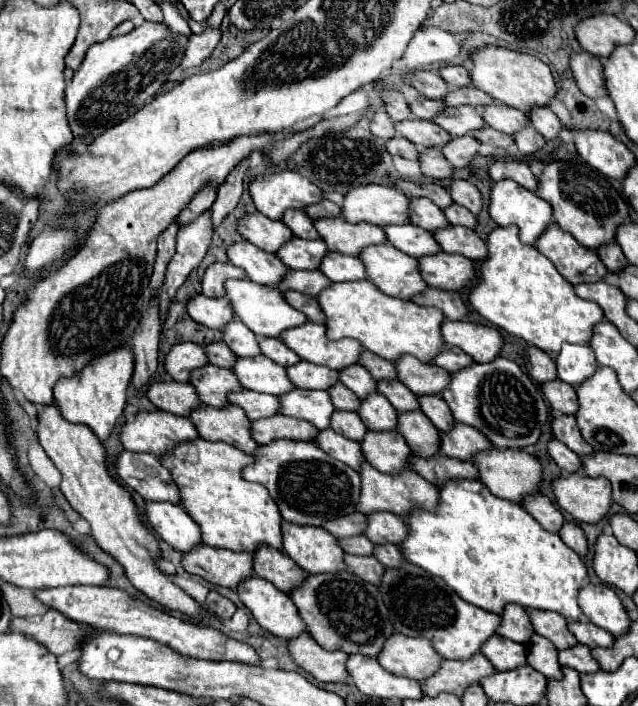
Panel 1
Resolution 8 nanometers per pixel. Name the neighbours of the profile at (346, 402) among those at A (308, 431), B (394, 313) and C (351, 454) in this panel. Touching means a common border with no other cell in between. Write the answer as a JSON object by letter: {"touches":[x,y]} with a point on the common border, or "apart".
{"A":"apart","B":"apart","C":"apart"}

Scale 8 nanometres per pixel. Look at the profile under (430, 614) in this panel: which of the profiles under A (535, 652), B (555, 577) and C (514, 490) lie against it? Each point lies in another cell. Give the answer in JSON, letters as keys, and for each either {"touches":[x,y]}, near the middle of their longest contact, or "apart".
{"A":"apart","B":{"touches":[451,588]},"C":"apart"}

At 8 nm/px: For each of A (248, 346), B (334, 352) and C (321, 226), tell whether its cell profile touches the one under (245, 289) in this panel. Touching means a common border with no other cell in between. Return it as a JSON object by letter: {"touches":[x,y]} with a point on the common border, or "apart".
{"A":{"touches":[247,327]},"B":{"touches":[291,327]},"C":"apart"}

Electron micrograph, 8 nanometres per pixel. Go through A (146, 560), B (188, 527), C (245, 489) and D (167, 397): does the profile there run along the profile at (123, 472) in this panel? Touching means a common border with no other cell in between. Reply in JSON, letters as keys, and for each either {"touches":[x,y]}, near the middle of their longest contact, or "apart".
{"A":{"touches":[126,487]},"B":{"touches":[163,500]},"C":{"touches":[171,477]},"D":"apart"}

